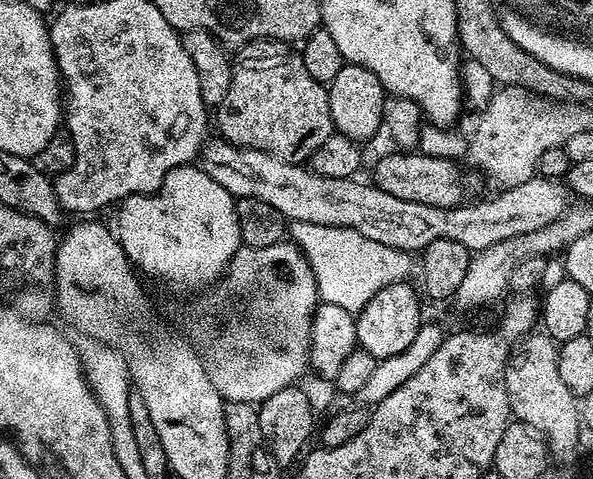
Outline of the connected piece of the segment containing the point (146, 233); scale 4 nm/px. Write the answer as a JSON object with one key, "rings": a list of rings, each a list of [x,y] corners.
{"rings":[[[201,165],[177,166],[164,176],[162,186],[155,194],[130,194],[122,199],[117,207],[118,242],[131,263],[143,275],[151,274],[152,277],[159,278],[178,290],[201,292],[213,286],[225,274],[227,265],[239,248],[235,201],[228,191],[216,184],[216,180],[212,180],[212,176],[203,172]]]}

